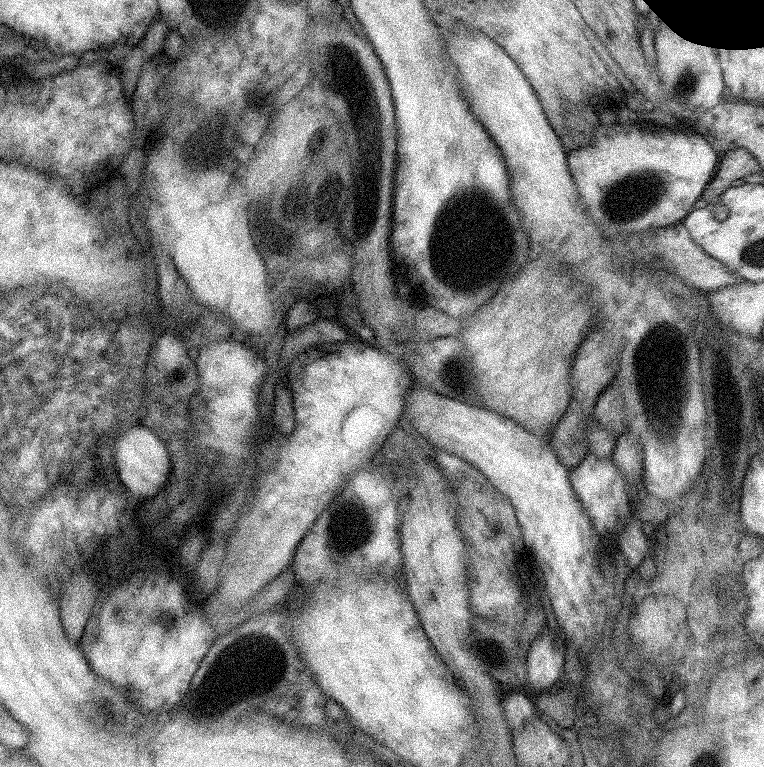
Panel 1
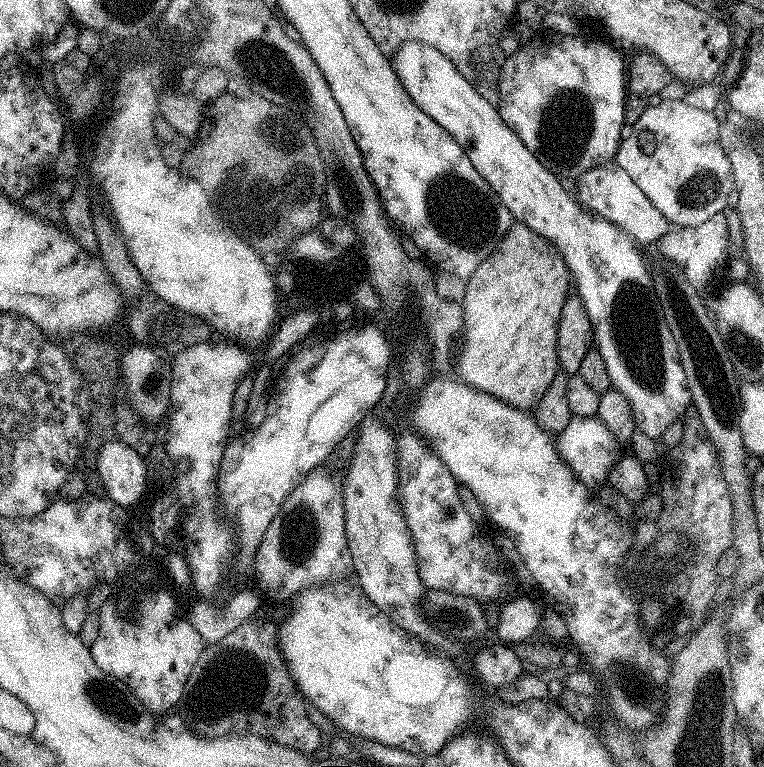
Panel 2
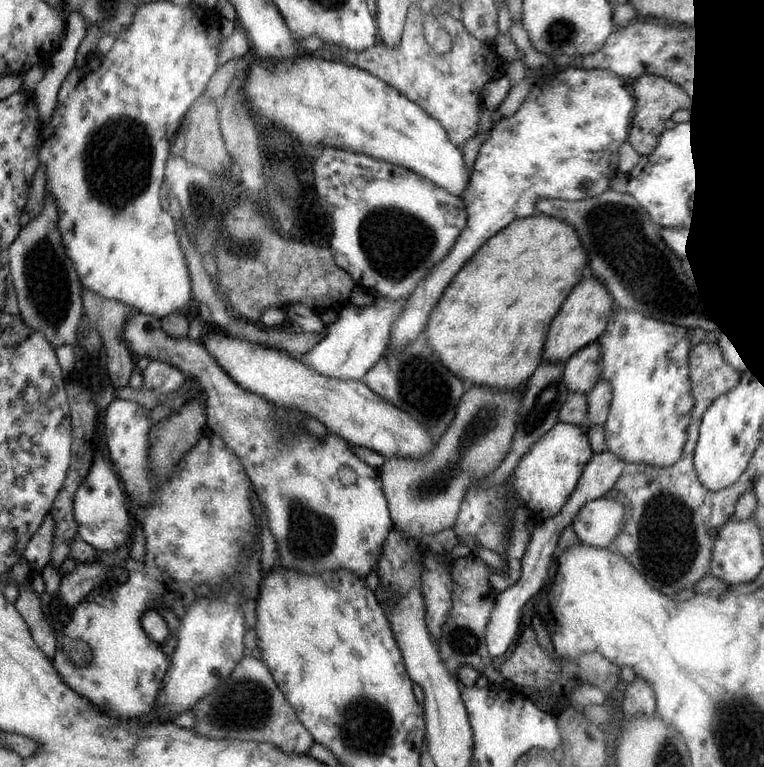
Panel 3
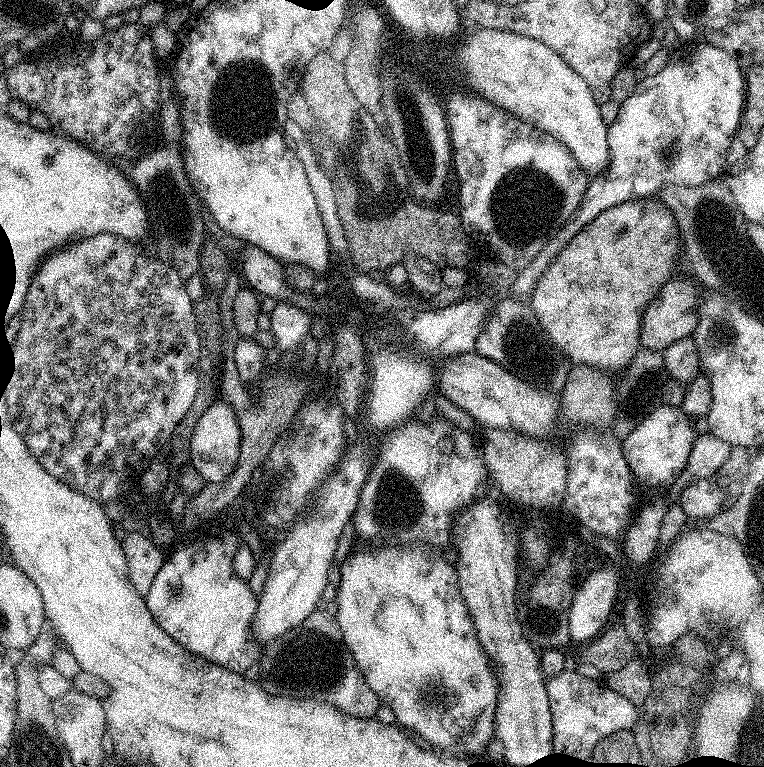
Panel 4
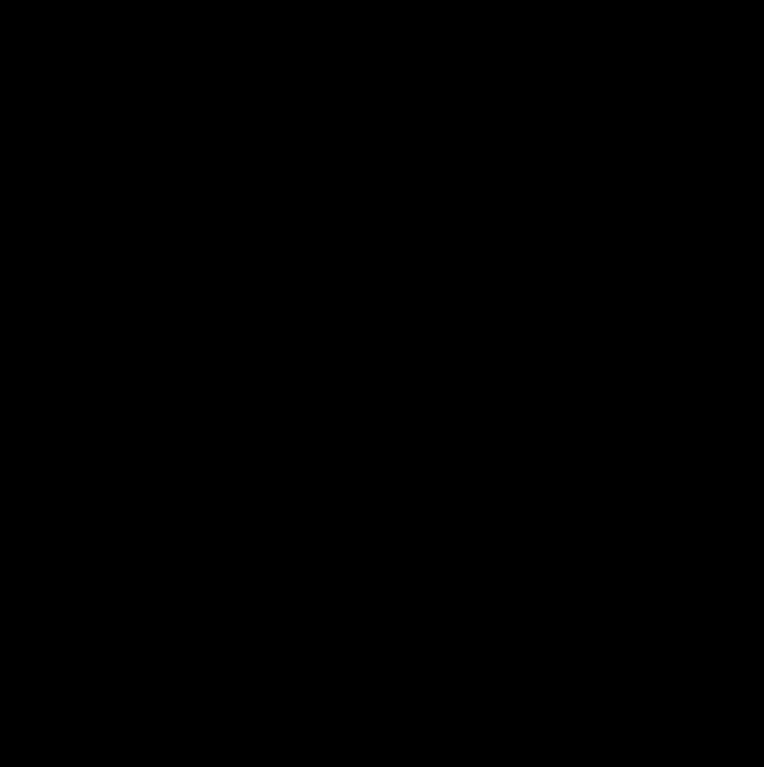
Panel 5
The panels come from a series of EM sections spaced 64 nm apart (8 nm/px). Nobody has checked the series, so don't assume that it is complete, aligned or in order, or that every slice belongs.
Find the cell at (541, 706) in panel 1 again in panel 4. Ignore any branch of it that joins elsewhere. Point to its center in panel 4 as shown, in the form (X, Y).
(611, 653)

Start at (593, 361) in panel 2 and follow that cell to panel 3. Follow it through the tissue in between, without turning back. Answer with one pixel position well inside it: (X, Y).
(583, 369)

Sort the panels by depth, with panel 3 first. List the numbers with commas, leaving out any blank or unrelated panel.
3, 4, 1, 2

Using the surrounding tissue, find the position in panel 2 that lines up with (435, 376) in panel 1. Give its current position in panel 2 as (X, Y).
(433, 351)

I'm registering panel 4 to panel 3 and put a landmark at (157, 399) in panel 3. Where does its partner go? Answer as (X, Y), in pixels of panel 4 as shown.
(281, 338)

